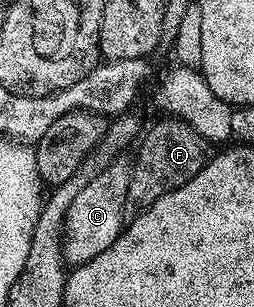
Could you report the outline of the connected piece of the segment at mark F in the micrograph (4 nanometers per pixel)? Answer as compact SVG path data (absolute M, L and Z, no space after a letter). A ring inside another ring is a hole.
M163 116L163 119L148 132L142 135L138 143L139 151L135 154L135 167L132 165L129 170L129 188L127 189L128 199L136 202L136 207L146 208L155 203L158 198L165 196L165 192L173 192L173 188L181 188L201 168L205 168L209 157L209 143L207 139L199 135L187 122L174 116Z

